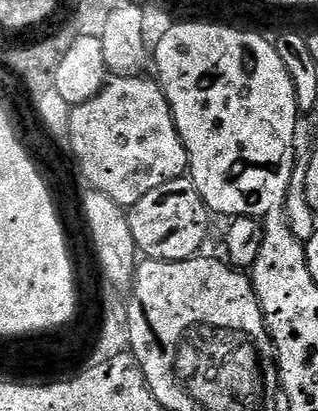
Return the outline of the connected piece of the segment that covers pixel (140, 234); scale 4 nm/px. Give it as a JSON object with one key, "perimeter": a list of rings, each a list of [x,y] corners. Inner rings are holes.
{"perimeter":[[[183,177],[164,181],[164,185],[152,189],[152,193],[144,193],[144,197],[140,197],[140,201],[129,208],[128,218],[132,241],[145,258],[184,261],[195,258],[201,252],[198,250],[210,235],[212,212],[204,197],[200,197],[194,182],[189,177]]]}

